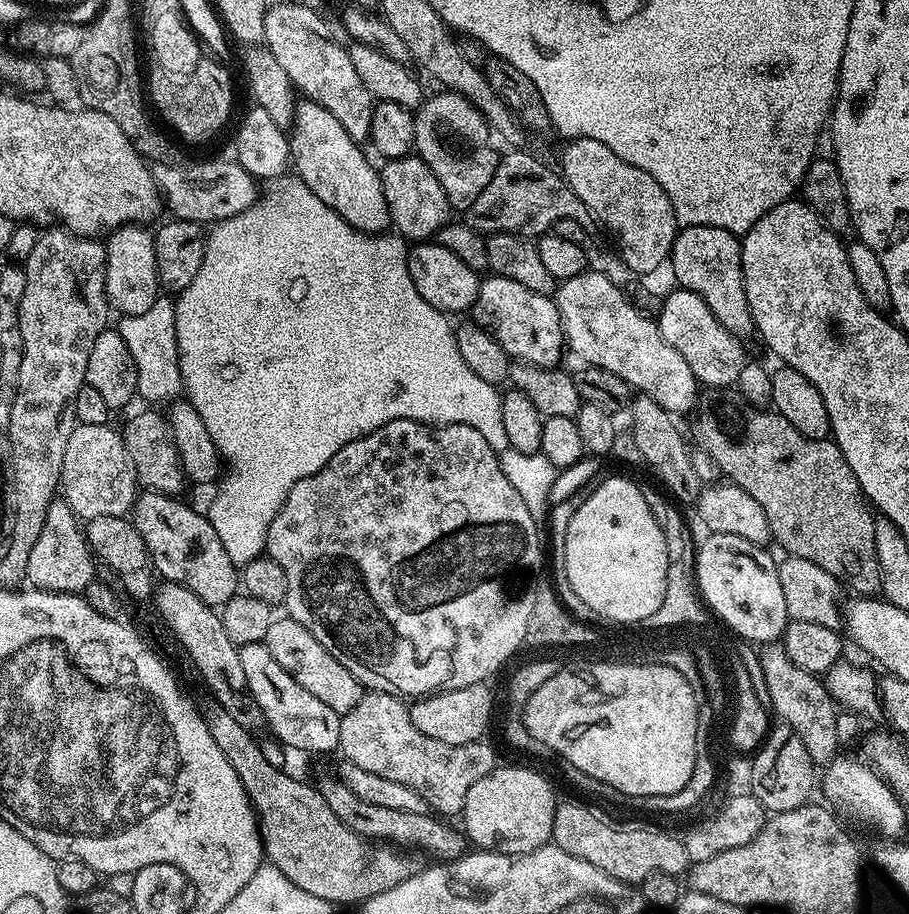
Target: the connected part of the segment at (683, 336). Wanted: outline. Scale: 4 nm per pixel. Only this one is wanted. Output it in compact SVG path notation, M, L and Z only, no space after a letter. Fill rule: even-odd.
M677 287L667 297L663 297L658 313L658 323L662 338L686 358L686 366L696 375L697 381L709 389L732 388L736 383L738 374L742 374L742 366L746 362L741 337L736 336L718 318L714 318L714 310L698 298L690 290Z

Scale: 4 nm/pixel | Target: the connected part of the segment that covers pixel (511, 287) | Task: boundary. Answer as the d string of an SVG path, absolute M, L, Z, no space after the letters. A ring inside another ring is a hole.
M489 275L481 279L478 298L472 304L470 316L499 342L513 361L555 368L561 363L560 355L566 352L555 299L526 290L526 286L519 282L510 282L510 278Z

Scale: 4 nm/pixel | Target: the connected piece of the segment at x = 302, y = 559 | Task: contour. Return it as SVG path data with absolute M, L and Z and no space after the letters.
M395 420L386 422L378 430L368 432L362 438L342 446L318 474L302 478L290 490L280 513L270 522L266 555L286 573L287 615L293 616L365 689L374 692L391 692L401 697L419 698L431 696L433 692L445 688L461 688L471 684L483 684L492 676L520 647L525 647L530 610L534 608L533 583L542 577L540 567L545 567L546 552L536 549L536 540L542 536L541 529L530 518L526 502L522 502L518 490L510 486L506 474L502 474L500 457L474 430L465 424L419 424L417 420Z

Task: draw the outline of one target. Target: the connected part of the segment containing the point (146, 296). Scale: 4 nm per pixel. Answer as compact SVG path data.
M139 223L115 228L107 237L106 247L106 295L109 305L117 308L120 316L146 314L161 295L158 266L156 265L156 237Z

